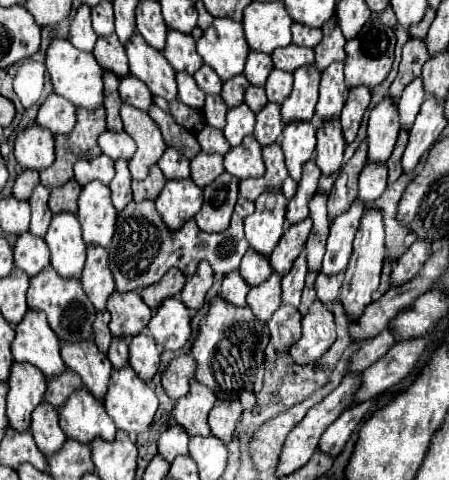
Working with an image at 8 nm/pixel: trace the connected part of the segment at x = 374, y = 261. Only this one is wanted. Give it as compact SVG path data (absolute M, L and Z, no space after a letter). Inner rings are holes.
M368 210L362 216L362 224L360 224L360 230L358 230L356 240L354 240L354 254L352 254L348 270L344 274L342 292L340 292L340 302L342 302L344 310L346 310L346 314L350 316L350 324L358 322L358 318L364 312L364 308L372 302L372 294L380 286L380 272L382 272L384 256L386 256L386 250L384 250L384 224L382 224L382 216L380 216L378 210Z

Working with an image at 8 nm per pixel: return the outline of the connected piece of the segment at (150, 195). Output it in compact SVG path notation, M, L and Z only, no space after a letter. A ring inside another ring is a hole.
M158 166L150 168L150 174L142 182L132 182L132 192L134 192L134 202L142 200L156 200L158 194L162 192L162 186L166 184L166 178Z

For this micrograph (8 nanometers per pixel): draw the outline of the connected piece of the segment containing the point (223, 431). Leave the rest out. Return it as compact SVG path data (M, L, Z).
M238 400L220 402L218 406L214 406L214 410L208 416L208 424L210 424L212 434L228 446L240 416L242 416L242 404Z

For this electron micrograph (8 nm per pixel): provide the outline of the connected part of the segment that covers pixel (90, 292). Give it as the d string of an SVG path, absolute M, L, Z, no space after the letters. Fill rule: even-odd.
M88 246L88 258L84 272L80 276L82 288L90 302L96 306L96 310L106 310L106 302L114 288L114 278L108 268L108 252L100 246Z

